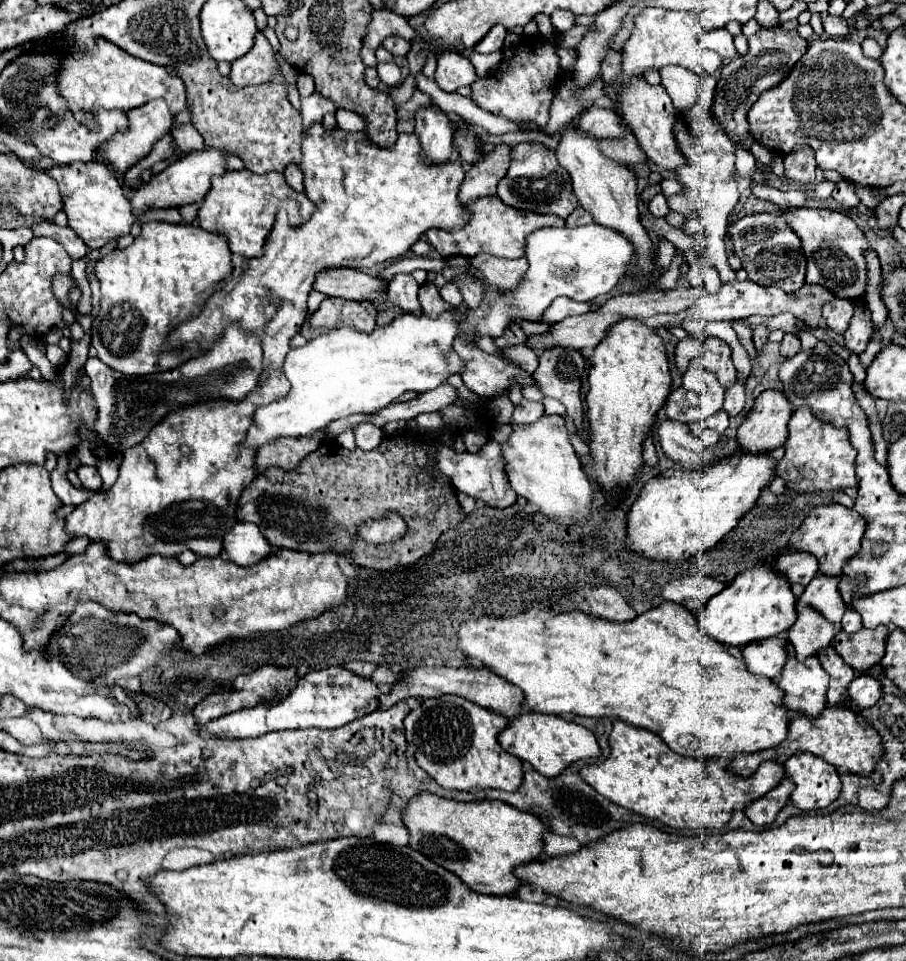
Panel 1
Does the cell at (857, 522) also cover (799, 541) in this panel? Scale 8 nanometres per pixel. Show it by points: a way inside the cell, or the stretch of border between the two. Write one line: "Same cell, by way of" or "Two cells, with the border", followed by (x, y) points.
Same cell, by way of (853, 531), (812, 535), (799, 542)

